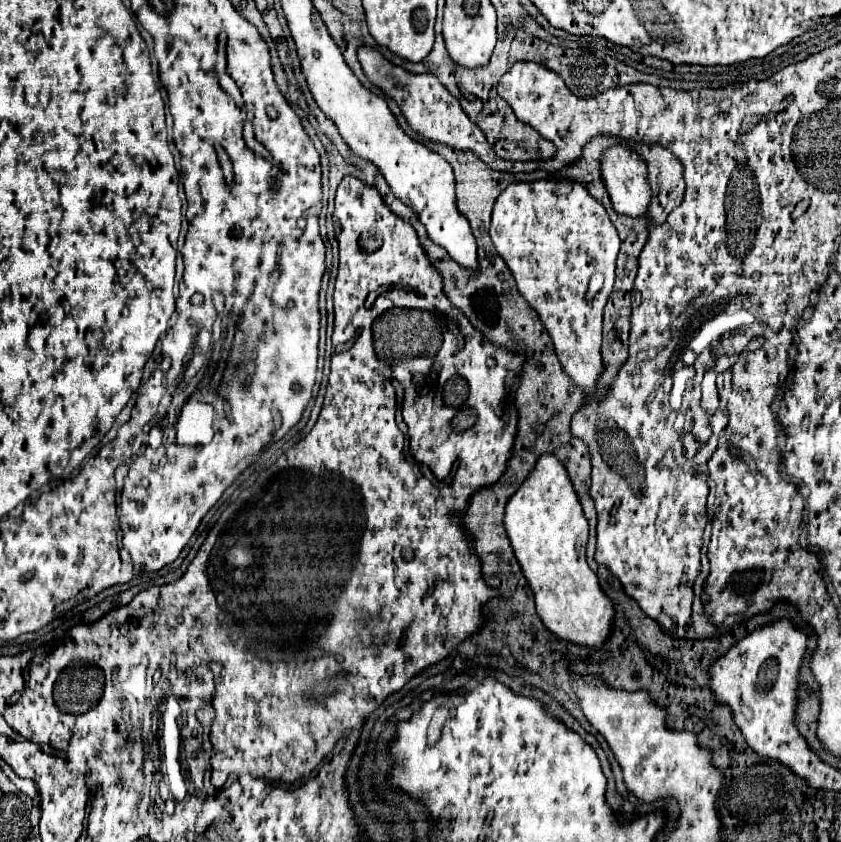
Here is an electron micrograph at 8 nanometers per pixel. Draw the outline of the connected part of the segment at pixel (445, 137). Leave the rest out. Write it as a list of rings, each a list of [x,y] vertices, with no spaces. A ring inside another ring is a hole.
[[[364,44],[360,46],[358,56],[364,56],[360,64],[368,80],[398,102],[408,124],[418,134],[426,136],[428,140],[442,142],[443,145],[461,150],[471,151],[472,146],[488,146],[482,130],[474,122],[470,122],[460,102],[440,84],[440,80],[434,74],[408,74],[404,68],[390,64],[378,50]]]

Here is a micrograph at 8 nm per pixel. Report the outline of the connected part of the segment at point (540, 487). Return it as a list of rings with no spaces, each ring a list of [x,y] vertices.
[[[540,456],[536,468],[530,472],[530,476],[524,480],[520,490],[508,500],[506,504],[506,516],[504,516],[506,532],[512,542],[512,548],[516,552],[516,558],[524,570],[526,580],[530,582],[530,588],[536,598],[536,612],[544,620],[544,626],[556,634],[558,638],[588,646],[594,650],[602,650],[604,642],[612,634],[614,628],[614,606],[610,598],[600,590],[598,576],[590,570],[586,562],[586,542],[588,542],[588,520],[582,512],[580,500],[572,488],[572,482],[568,478],[566,468],[558,462],[558,458]]]

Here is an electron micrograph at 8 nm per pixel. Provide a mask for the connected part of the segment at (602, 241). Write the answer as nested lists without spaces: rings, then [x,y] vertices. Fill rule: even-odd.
[[[550,178],[550,180],[534,180],[534,182],[514,182],[498,196],[498,200],[496,200],[496,204],[494,204],[494,212],[491,214],[491,223],[488,233],[496,252],[506,260],[508,268],[512,270],[520,294],[528,300],[528,304],[540,314],[542,322],[546,324],[546,328],[548,328],[548,332],[550,332],[550,336],[552,336],[552,340],[554,340],[555,353],[560,360],[564,372],[566,372],[582,390],[592,390],[592,386],[596,386],[603,372],[603,359],[600,353],[602,345],[602,310],[604,310],[604,304],[607,303],[613,291],[616,278],[616,260],[621,245],[618,232],[616,228],[614,228],[614,224],[610,222],[610,218],[608,218],[604,206],[602,206],[594,196],[590,196],[590,192],[588,192],[582,184],[578,184],[578,182],[570,180],[570,178]],[[589,283],[601,283],[600,294],[602,300],[601,302],[596,302],[596,312],[594,312],[594,302],[588,302],[588,300],[586,300]]]

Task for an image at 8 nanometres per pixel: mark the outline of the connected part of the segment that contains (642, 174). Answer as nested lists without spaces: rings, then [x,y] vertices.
[[[612,148],[602,154],[602,182],[610,194],[610,202],[618,214],[630,218],[648,218],[650,204],[650,178],[646,162],[630,148]]]

